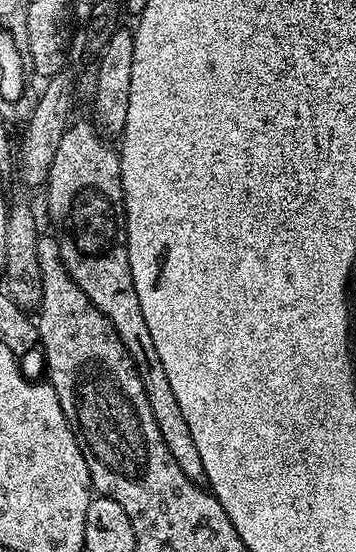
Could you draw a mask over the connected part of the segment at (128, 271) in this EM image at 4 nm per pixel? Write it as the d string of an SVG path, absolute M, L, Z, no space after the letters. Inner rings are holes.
M71 120L60 139L52 161L50 173L44 182L46 189L46 209L50 212L50 221L54 224L53 236L58 242L58 257L64 263L70 278L92 299L92 303L105 315L108 323L112 323L114 333L124 343L128 355L138 372L140 383L144 383L144 395L148 395L148 407L152 407L152 419L156 419L156 427L160 427L160 435L164 435L164 443L168 447L172 459L176 459L180 471L197 483L205 482L204 462L200 459L200 451L196 443L192 443L192 431L180 411L180 403L176 403L176 395L168 384L168 375L160 364L160 355L152 344L152 334L148 331L148 322L144 319L144 311L140 311L140 299L136 299L136 283L132 283L132 267L128 267L128 251L126 250L126 200L122 190L120 175L120 153L114 149L109 140L94 128L93 120Z

